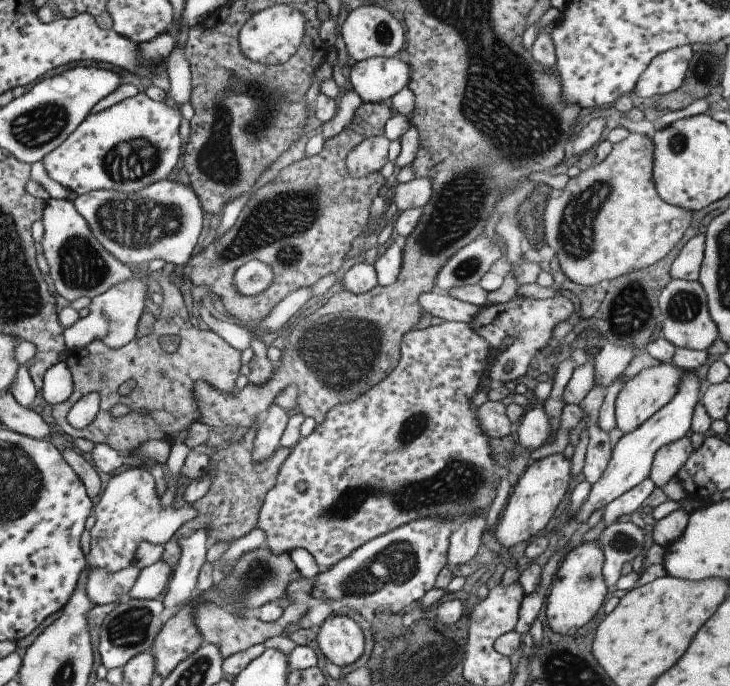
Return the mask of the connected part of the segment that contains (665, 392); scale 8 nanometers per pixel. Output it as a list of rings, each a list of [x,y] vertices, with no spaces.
[[[661,363],[660,366],[645,368],[634,378],[630,378],[628,382],[624,383],[618,398],[616,398],[615,421],[617,428],[624,434],[640,428],[644,422],[670,403],[676,390],[678,390],[682,376],[684,376],[684,369],[676,368],[671,363]]]

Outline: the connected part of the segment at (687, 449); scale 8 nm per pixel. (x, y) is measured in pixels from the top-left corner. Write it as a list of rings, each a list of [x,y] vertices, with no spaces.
[[[680,438],[678,442],[672,442],[668,446],[662,446],[652,462],[652,470],[649,479],[655,487],[661,488],[676,477],[678,470],[686,464],[693,452],[691,438]]]

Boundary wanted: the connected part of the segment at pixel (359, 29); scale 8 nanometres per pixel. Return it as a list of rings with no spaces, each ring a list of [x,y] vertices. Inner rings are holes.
[[[369,4],[352,10],[340,30],[348,55],[352,56],[356,63],[375,57],[394,57],[404,46],[405,32],[400,23],[394,15],[380,5]]]

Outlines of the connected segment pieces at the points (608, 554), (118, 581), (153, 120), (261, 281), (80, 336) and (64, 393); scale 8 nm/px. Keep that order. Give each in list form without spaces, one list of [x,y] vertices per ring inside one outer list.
[[[633,522],[614,523],[601,532],[598,542],[604,552],[602,576],[608,590],[613,590],[622,576],[622,568],[626,562],[634,561],[643,553],[646,536],[644,531]]]
[[[135,565],[114,573],[108,570],[92,570],[88,574],[86,594],[95,606],[120,602],[122,596],[126,596],[136,584],[140,572]]]
[[[144,93],[136,94],[86,120],[41,162],[50,178],[77,195],[94,190],[129,194],[166,180],[183,156],[179,108],[155,102]]]
[[[252,260],[238,268],[234,276],[236,289],[242,296],[256,296],[270,287],[274,280],[274,272],[268,264]]]
[[[134,276],[130,280],[124,280],[120,284],[110,286],[103,294],[92,298],[90,314],[86,318],[79,319],[75,324],[64,328],[63,336],[67,348],[84,348],[90,342],[100,338],[108,348],[116,349],[126,346],[134,340],[137,327],[144,313],[145,301],[149,298],[148,286],[141,279]]]
[[[64,361],[54,364],[44,374],[42,396],[51,405],[68,400],[73,392],[73,378]]]

